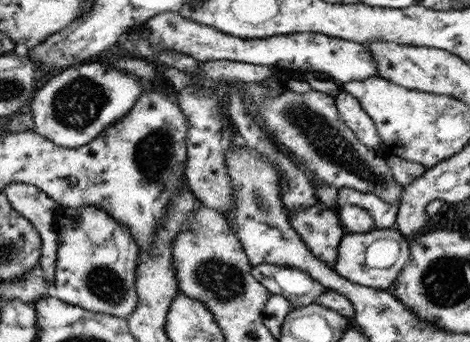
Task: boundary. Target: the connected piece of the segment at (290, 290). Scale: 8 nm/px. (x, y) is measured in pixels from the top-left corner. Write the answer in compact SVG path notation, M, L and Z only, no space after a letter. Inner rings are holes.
M262 263L252 266L250 274L270 294L284 296L294 308L311 304L327 290L327 287L297 268Z

